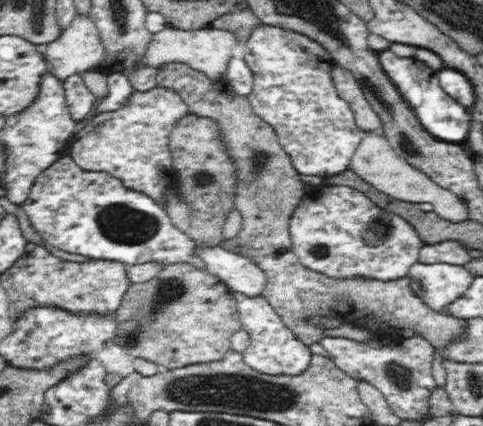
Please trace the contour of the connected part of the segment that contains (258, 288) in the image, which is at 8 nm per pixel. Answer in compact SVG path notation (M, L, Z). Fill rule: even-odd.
M196 245L196 257L200 257L208 265L208 273L218 275L220 281L228 285L232 293L242 293L252 299L264 295L268 277L248 257L230 253L220 245L206 249Z

